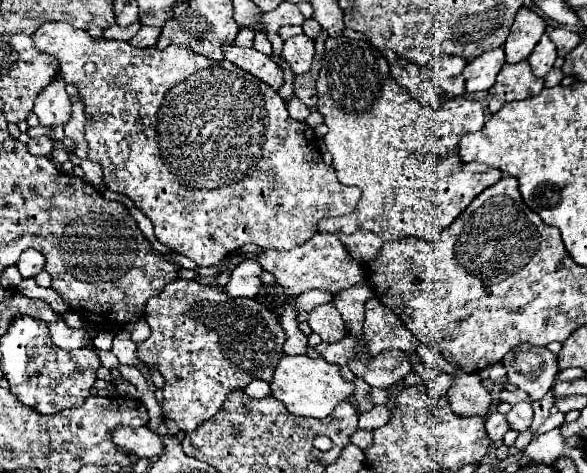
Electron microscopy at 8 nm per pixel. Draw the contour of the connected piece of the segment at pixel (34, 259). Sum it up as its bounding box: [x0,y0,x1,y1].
[16,249,44,279]

